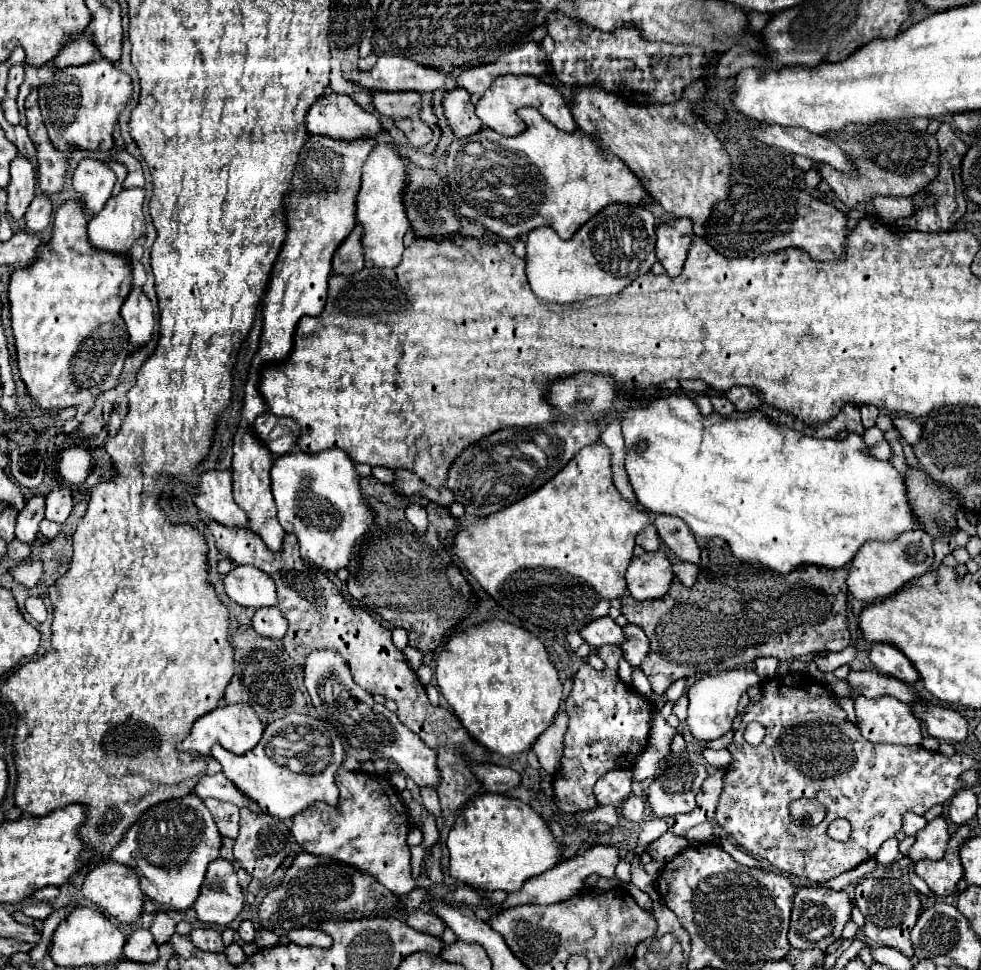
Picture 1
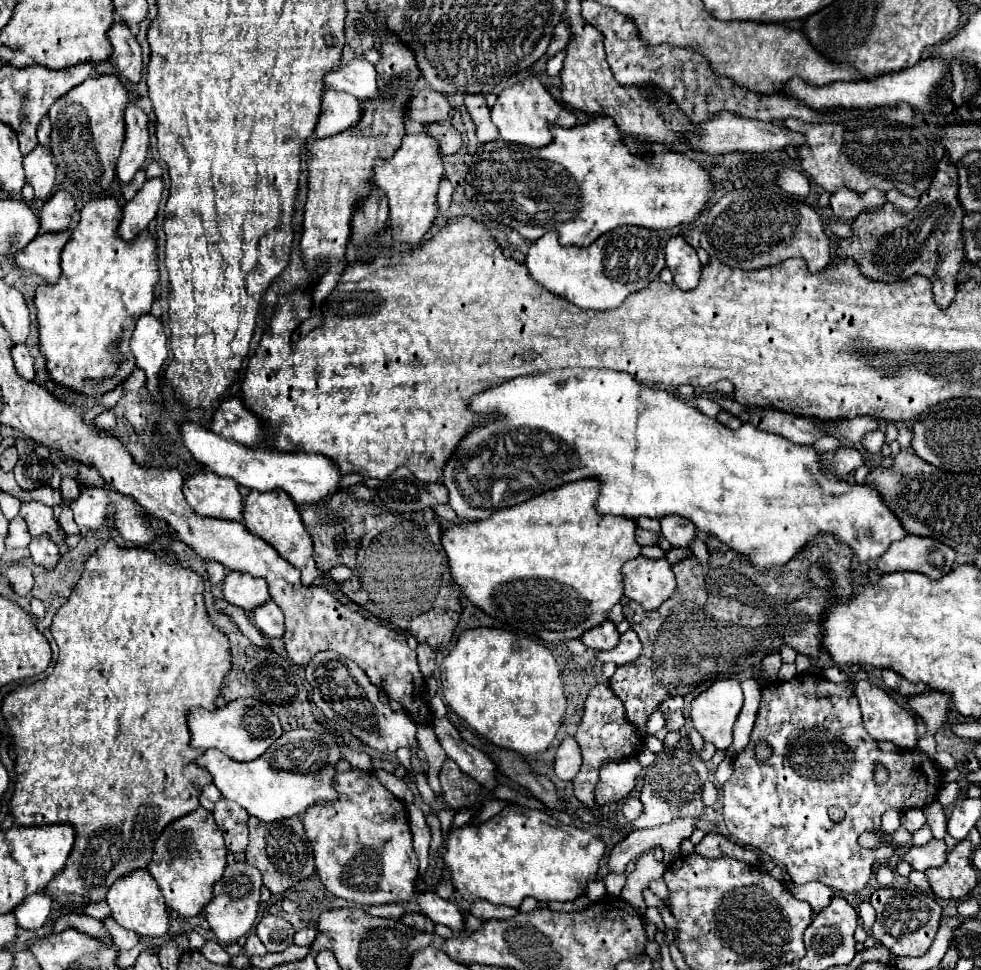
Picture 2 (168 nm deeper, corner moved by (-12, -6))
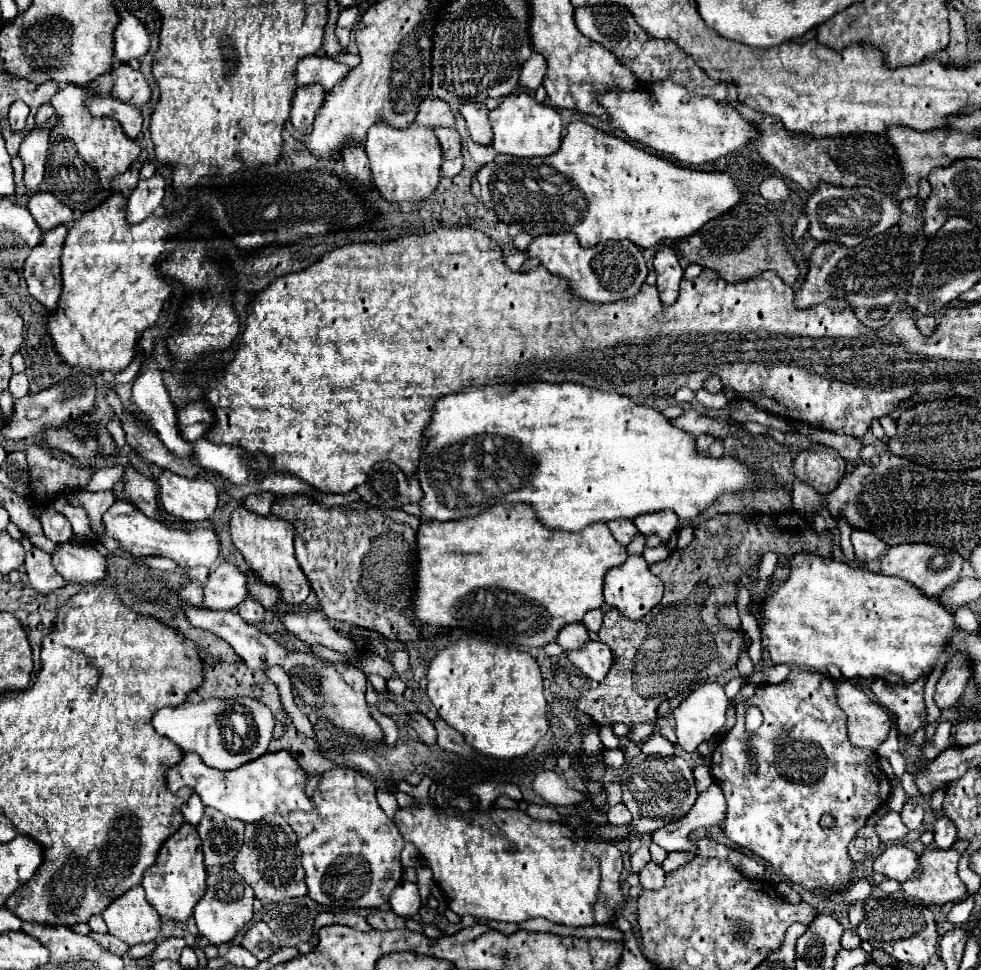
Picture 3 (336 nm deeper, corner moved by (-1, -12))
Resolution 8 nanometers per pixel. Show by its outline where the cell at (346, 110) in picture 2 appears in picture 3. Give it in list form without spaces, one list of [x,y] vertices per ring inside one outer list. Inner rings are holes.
[[[303,85],[295,91],[293,107],[291,107],[291,123],[299,133],[303,135],[311,133],[315,115],[323,107],[325,95],[327,95],[325,89],[317,85]]]

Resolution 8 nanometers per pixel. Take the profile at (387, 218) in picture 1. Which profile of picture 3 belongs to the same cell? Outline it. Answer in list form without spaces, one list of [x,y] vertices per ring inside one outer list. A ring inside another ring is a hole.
[[[377,123],[369,129],[365,151],[371,163],[373,183],[385,201],[399,207],[417,207],[435,193],[441,179],[443,155],[431,129],[419,127],[415,123],[407,129],[393,129],[385,123]]]

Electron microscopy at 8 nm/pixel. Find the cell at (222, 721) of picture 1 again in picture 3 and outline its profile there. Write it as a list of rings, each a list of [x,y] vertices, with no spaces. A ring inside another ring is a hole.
[[[205,699],[201,703],[187,701],[181,707],[163,707],[153,715],[153,727],[159,735],[169,737],[185,753],[193,751],[201,761],[213,769],[237,769],[263,755],[273,733],[273,715],[269,707],[257,699]]]

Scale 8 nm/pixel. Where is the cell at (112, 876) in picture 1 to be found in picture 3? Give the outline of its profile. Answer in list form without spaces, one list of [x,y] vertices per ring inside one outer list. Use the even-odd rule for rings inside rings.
[[[141,885],[111,901],[101,917],[107,923],[109,933],[127,945],[151,943],[157,939],[161,929],[161,919],[153,905],[145,899]]]

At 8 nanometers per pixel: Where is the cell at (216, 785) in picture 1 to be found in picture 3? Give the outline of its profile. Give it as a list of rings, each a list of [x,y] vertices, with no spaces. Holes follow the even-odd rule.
[[[193,793],[193,795],[189,797],[189,801],[181,807],[181,811],[183,811],[183,815],[185,815],[185,821],[191,823],[191,825],[197,825],[197,823],[201,821],[203,809],[205,809],[205,805],[201,803],[201,799],[199,799],[195,793]]]

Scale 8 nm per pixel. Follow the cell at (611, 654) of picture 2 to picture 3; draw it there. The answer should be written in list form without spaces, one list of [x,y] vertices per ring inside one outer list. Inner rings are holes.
[[[591,641],[579,651],[569,651],[567,659],[585,677],[601,681],[613,665],[613,651],[601,641]]]

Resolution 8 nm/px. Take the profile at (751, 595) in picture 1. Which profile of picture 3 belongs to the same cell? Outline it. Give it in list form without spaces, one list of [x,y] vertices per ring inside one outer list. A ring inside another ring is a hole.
[[[797,511],[773,513],[773,515],[757,513],[751,517],[747,517],[743,513],[721,513],[721,515],[715,515],[715,517],[695,525],[695,537],[687,547],[675,549],[665,561],[651,565],[653,575],[657,575],[665,583],[665,595],[663,595],[661,603],[657,603],[653,607],[653,611],[649,611],[639,621],[627,619],[617,609],[605,611],[599,639],[613,649],[615,663],[613,663],[611,671],[607,673],[607,677],[599,683],[597,689],[585,691],[579,695],[577,707],[581,711],[585,711],[593,721],[597,721],[601,725],[609,725],[609,727],[613,727],[617,723],[633,723],[633,725],[655,723],[657,707],[661,701],[675,699],[675,697],[683,695],[695,683],[713,681],[721,673],[733,669],[737,665],[741,653],[747,649],[745,631],[727,629],[719,621],[717,611],[719,611],[719,607],[735,603],[737,587],[741,585],[739,577],[751,575],[751,567],[755,567],[767,551],[775,551],[779,557],[777,569],[769,577],[769,583],[767,583],[769,589],[775,589],[777,585],[781,585],[787,579],[789,561],[793,555],[797,555],[801,551],[813,551],[819,557],[831,559],[833,533],[825,531],[819,535],[815,529],[811,529],[807,519],[801,517]]]

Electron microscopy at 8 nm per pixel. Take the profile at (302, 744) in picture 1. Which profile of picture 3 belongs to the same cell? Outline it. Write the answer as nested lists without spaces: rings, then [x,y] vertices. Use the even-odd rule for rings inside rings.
[[[289,749],[269,751],[233,771],[211,769],[195,753],[187,753],[181,759],[181,763],[167,771],[167,787],[173,793],[183,785],[189,785],[201,797],[203,805],[215,807],[225,817],[239,819],[243,823],[257,823],[269,813],[291,813],[295,809],[313,811],[315,805],[305,795],[305,781],[307,773],[301,769],[301,765]]]

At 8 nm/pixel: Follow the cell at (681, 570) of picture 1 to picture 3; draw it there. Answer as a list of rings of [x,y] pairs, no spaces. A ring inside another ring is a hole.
[[[659,545],[659,547],[655,547],[655,549],[649,549],[649,547],[647,547],[645,553],[643,553],[643,557],[645,557],[645,561],[647,561],[649,565],[667,559],[669,555],[671,555],[671,547],[669,547],[669,545]]]

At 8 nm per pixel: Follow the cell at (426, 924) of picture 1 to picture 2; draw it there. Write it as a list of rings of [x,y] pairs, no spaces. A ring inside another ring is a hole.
[[[404,913],[400,921],[408,927],[416,927],[420,931],[434,931],[434,923],[428,917],[420,915],[420,913]]]

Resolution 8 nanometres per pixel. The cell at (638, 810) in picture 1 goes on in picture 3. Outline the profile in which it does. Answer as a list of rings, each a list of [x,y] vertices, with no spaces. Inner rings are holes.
[[[617,803],[615,807],[609,807],[607,819],[609,819],[611,825],[625,825],[625,823],[629,823],[631,815],[629,815],[629,811],[627,811],[627,807],[623,803]]]

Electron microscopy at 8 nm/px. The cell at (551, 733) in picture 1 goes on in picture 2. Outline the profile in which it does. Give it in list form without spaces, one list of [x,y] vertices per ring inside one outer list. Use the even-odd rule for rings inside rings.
[[[566,737],[558,751],[556,751],[556,761],[554,761],[554,771],[560,779],[564,781],[570,781],[574,779],[574,775],[580,771],[580,765],[582,765],[582,755],[580,755],[580,747],[576,743],[574,737]]]

